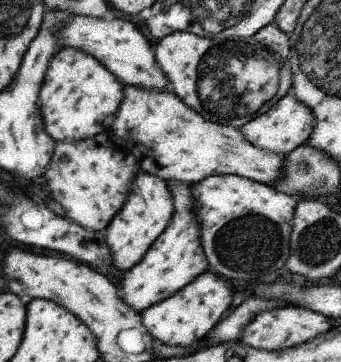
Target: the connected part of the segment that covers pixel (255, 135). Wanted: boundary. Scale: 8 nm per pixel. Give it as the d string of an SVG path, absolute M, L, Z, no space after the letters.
M284 95L280 101L276 101L272 107L268 107L268 111L264 115L256 117L248 125L242 125L240 131L258 149L288 155L310 139L310 135L314 133L314 127L316 127L314 111L308 105L304 105L296 95Z

